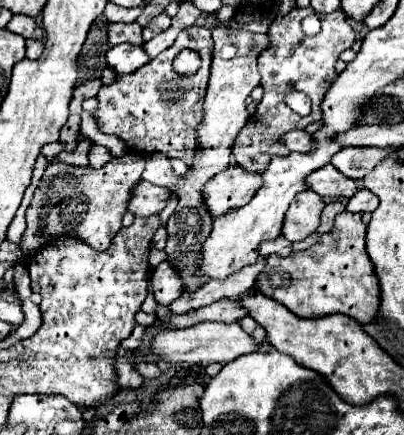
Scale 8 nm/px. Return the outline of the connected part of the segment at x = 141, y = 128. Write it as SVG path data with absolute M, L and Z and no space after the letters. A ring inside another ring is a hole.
M191 25L179 33L175 43L151 59L141 69L119 75L113 85L103 85L97 93L99 109L95 113L95 121L103 133L117 135L125 139L129 151L137 153L153 153L161 151L167 157L183 159L191 165L191 143L195 143L195 123L203 117L203 95L209 81L209 67L211 67L211 53L213 53L213 39L207 27ZM181 49L195 49L201 55L201 69L193 77L179 77L171 61Z

